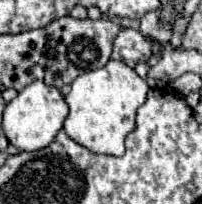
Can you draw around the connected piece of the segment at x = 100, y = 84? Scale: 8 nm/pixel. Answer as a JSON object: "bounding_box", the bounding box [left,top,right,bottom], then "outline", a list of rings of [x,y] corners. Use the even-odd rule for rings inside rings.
{"bounding_box":[63,60,149,156],"outline":[[[109,60],[103,68],[89,70],[89,72],[81,74],[79,78],[75,78],[71,82],[71,90],[65,96],[65,102],[69,106],[69,116],[65,120],[63,130],[71,140],[75,140],[77,144],[89,148],[91,152],[121,156],[125,152],[125,136],[135,128],[135,114],[137,114],[137,108],[145,102],[147,92],[149,92],[147,82],[143,78],[139,78],[133,68],[129,68],[121,60]]]}

